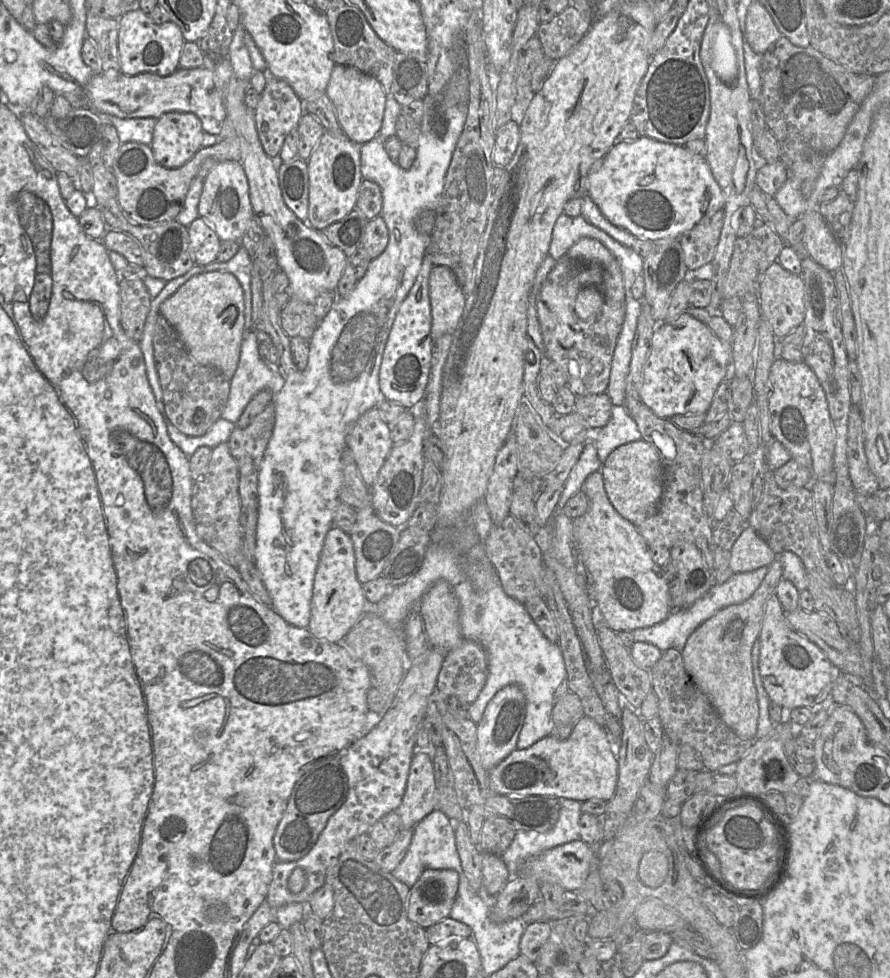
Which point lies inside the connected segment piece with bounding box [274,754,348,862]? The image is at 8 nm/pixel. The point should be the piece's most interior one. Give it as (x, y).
(323, 788)

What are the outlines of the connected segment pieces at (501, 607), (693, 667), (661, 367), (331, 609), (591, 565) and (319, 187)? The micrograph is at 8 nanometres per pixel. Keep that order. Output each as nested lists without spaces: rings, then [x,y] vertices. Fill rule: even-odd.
[[[460,559],[459,570],[465,581],[454,585],[448,579],[443,580],[452,586],[454,594],[458,599],[463,638],[479,643],[485,649],[488,660],[486,683],[477,699],[468,706],[468,718],[476,724],[479,723],[487,704],[494,695],[505,686],[517,685],[524,693],[526,699],[525,721],[517,741],[517,749],[524,750],[544,737],[551,735],[554,728],[552,710],[555,704],[555,691],[561,682],[567,678],[567,670],[561,648],[558,643],[552,643],[544,636],[528,614],[525,605],[509,597],[501,585],[496,585],[496,587],[488,591],[477,591],[462,570],[462,559]]]
[[[776,556],[755,593],[745,602],[723,608],[706,620],[691,634],[681,651],[685,669],[692,681],[709,698],[725,724],[745,740],[756,739],[759,719],[752,647],[761,631],[767,599],[775,593],[782,574],[782,564]]]
[[[684,312],[673,322],[657,325],[644,364],[639,398],[662,419],[706,413],[731,362],[732,343],[722,342],[705,323]]]
[[[332,526],[325,536],[314,578],[311,615],[307,629],[318,639],[338,643],[345,638],[368,608],[362,584],[356,575],[351,537],[340,528]]]
[[[601,472],[590,474],[581,490],[587,495],[590,505],[585,514],[573,519],[574,536],[587,571],[589,596],[600,608],[605,623],[613,631],[620,632],[662,622],[671,613],[668,582],[662,575],[662,568],[653,562],[647,541],[637,527],[621,516],[612,505],[605,491]]]
[[[325,131],[307,160],[309,175],[309,207],[307,223],[322,231],[346,217],[355,207],[362,182],[360,146],[344,133]]]

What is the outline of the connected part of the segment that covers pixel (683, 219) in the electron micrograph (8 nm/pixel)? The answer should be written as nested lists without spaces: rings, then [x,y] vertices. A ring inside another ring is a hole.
[[[646,136],[630,141],[618,139],[601,161],[594,164],[587,178],[586,194],[612,224],[636,238],[651,242],[681,237],[705,216],[723,210],[725,204],[723,191],[706,158],[691,153],[684,145],[661,142]]]

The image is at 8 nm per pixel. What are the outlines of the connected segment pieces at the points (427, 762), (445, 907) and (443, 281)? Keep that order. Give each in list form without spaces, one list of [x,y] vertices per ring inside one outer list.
[[[415,746],[415,753],[411,760],[405,793],[401,804],[396,810],[401,820],[401,830],[413,829],[435,809],[437,809],[437,787],[432,759],[427,753],[418,751],[418,748]]]
[[[427,869],[411,887],[407,915],[410,921],[427,929],[450,916],[459,885],[455,870]]]
[[[434,266],[429,277],[431,304],[431,337],[434,342],[444,334],[452,334],[463,313],[466,297],[454,274],[446,266]]]

